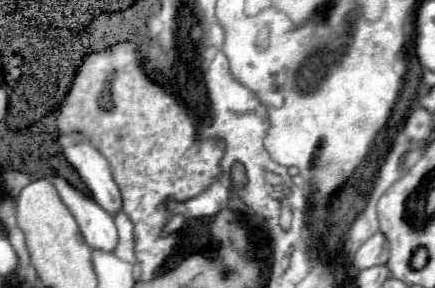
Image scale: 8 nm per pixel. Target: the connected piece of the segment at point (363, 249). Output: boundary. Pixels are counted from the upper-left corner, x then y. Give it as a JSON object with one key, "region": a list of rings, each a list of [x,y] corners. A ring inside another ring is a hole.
{"region":[[[375,233],[357,249],[353,265],[357,269],[367,269],[373,265],[385,265],[387,259],[389,259],[389,241],[383,233]]]}

